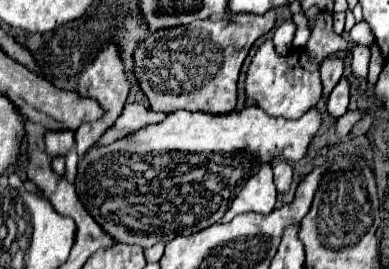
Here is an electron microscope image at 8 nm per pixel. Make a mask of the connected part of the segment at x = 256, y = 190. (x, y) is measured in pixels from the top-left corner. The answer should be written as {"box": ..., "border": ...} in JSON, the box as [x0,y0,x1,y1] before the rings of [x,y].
{"box":[221,166,277,222],"border":[[[261,166],[261,170],[253,174],[253,178],[249,178],[249,182],[237,194],[237,198],[233,200],[231,208],[225,212],[221,222],[229,222],[243,212],[269,214],[275,206],[275,196],[277,196],[277,190],[273,184],[273,170],[271,166]]]}

